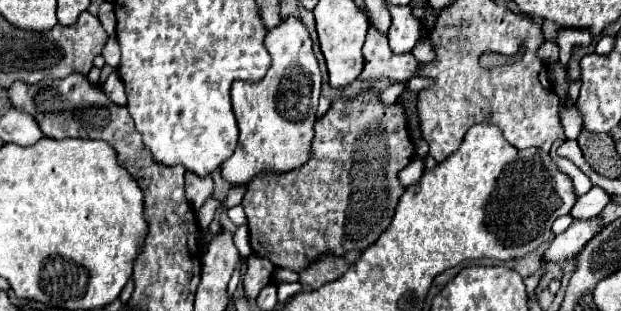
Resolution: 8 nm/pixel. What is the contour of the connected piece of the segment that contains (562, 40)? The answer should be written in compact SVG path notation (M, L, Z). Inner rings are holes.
M560 28L558 30L558 36L554 40L560 48L560 66L564 70L568 70L568 62L570 62L570 56L572 56L572 50L574 46L588 46L590 44L590 36L588 36L588 30L572 30L572 28Z

